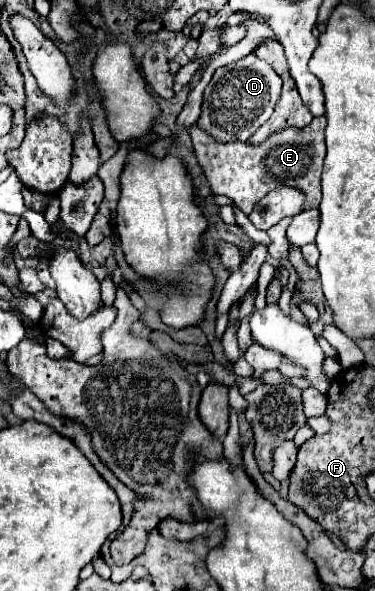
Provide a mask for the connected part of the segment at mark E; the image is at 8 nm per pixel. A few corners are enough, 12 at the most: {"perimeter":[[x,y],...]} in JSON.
{"perimeter":[[326,118],[260,146],[190,128],[212,192],[244,214],[280,186],[318,208]]}

